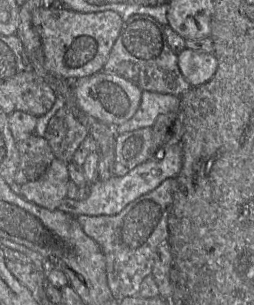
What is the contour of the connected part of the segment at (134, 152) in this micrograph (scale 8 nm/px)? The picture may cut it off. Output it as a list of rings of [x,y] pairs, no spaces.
[[[152,127],[117,134],[114,176],[124,176],[137,165],[151,159],[152,148]]]

